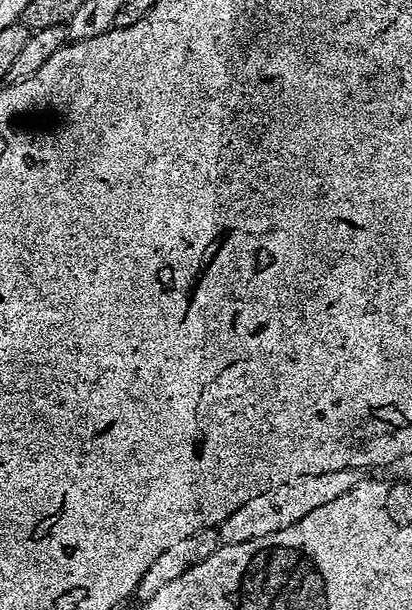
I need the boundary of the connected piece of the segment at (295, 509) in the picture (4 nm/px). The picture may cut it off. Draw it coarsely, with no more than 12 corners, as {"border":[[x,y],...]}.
{"border":[[362,470],[323,471],[247,499],[219,526],[222,545],[291,527],[347,495]]}

